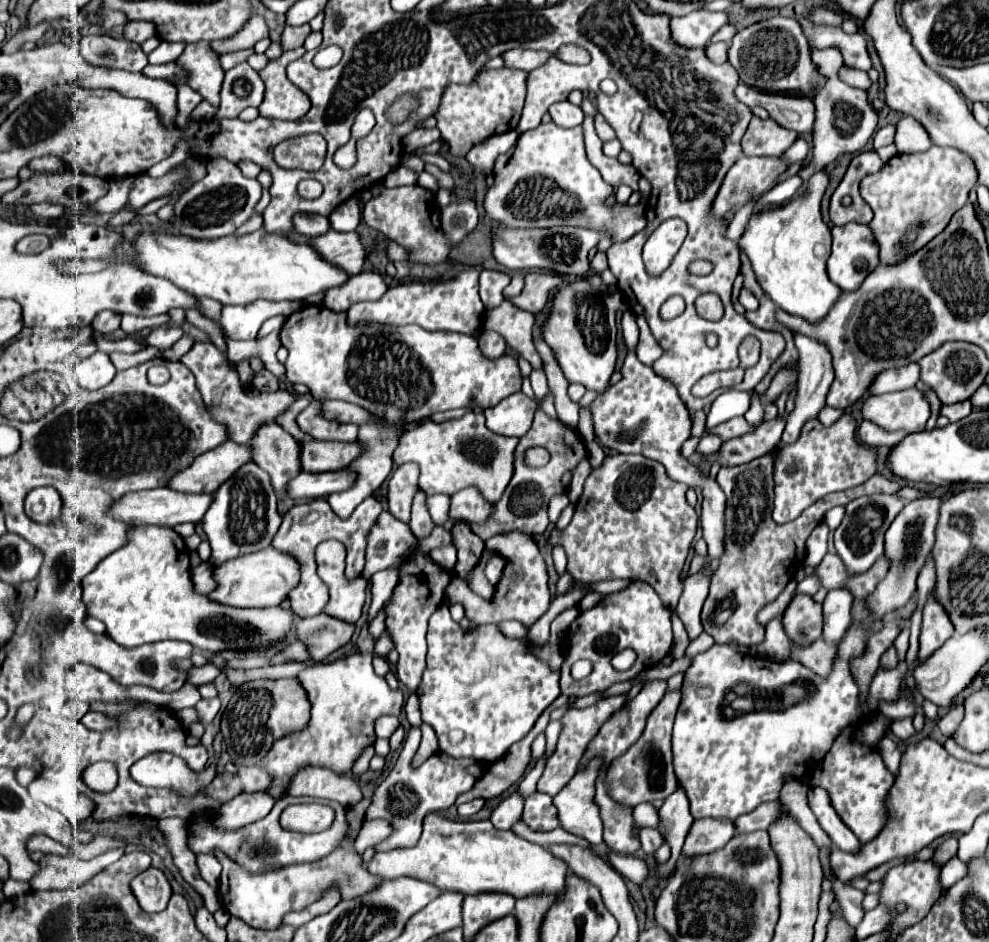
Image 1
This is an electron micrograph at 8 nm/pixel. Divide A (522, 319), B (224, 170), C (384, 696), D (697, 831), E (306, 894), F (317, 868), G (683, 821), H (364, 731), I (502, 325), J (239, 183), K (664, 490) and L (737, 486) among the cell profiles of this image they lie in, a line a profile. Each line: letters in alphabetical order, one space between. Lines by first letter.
A I
B J
C H
D
E F
G
K
L

